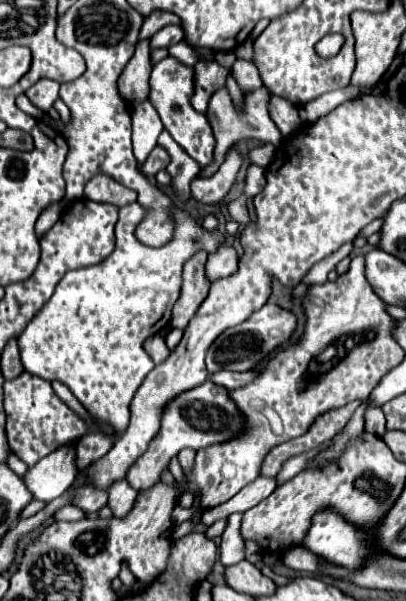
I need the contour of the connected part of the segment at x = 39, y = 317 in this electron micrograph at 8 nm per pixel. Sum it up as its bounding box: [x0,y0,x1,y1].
[18,203,224,433]

